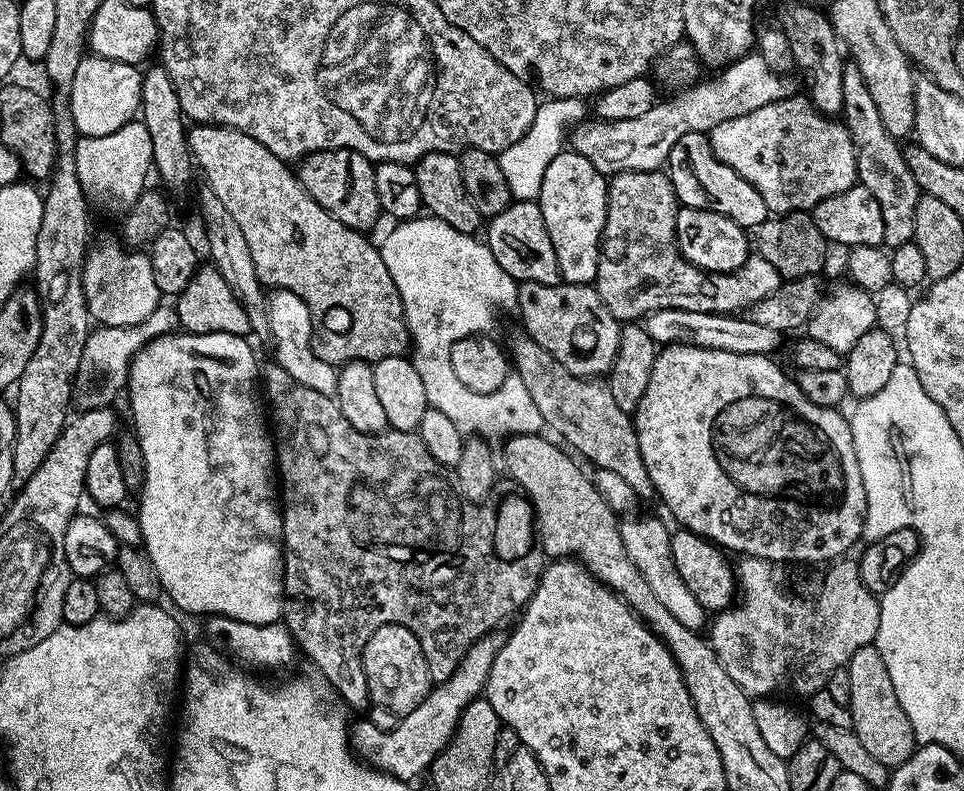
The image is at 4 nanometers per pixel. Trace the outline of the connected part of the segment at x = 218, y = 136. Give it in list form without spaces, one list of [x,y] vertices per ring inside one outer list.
[[[196,124],[188,128],[188,145],[199,175],[200,172],[204,175],[203,183],[212,188],[214,194],[218,194],[218,199],[221,200],[222,206],[226,206],[230,218],[234,218],[234,222],[238,222],[238,227],[242,229],[242,235],[246,238],[246,246],[250,246],[250,258],[254,258],[254,270],[258,270],[260,283],[272,290],[285,288],[298,294],[298,298],[302,298],[302,302],[306,302],[306,306],[312,311],[312,318],[318,329],[314,336],[315,343],[313,343],[312,352],[318,354],[318,358],[322,358],[322,362],[330,362],[337,366],[346,365],[351,360],[375,362],[382,358],[402,356],[409,351],[410,339],[402,298],[399,297],[398,288],[382,260],[379,247],[375,243],[372,245],[367,240],[369,237],[365,233],[356,232],[350,226],[338,222],[338,218],[334,218],[334,214],[330,214],[325,208],[318,206],[318,202],[314,202],[314,198],[310,198],[310,194],[300,185],[299,175],[295,171],[288,172],[289,165],[285,161],[279,160],[274,154],[270,154],[270,150],[266,150],[266,146],[262,146],[262,142],[250,138],[250,134],[218,124]]]

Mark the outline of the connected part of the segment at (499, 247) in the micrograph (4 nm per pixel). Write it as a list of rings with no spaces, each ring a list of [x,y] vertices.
[[[513,199],[502,214],[491,217],[486,224],[488,236],[486,243],[502,266],[513,279],[520,284],[526,282],[542,282],[543,284],[559,284],[560,267],[554,254],[554,242],[550,242],[550,234],[546,230],[546,222],[542,218],[542,210],[535,200]]]

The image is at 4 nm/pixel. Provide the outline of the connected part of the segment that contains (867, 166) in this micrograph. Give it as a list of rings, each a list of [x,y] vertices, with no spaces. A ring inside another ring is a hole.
[[[851,62],[845,63],[842,74],[842,106],[842,122],[848,127],[856,151],[857,181],[865,184],[870,194],[874,194],[882,210],[884,244],[893,249],[913,243],[914,210],[922,195],[920,187],[918,182],[914,182],[914,174],[910,174],[910,166],[906,166],[904,148],[896,145],[899,144],[897,137],[888,133],[882,123],[878,105],[866,86],[866,78],[862,78],[858,66]]]

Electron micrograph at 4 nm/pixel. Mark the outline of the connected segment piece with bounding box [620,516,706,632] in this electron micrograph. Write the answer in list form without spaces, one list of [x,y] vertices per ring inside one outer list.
[[[644,516],[641,520],[620,520],[620,537],[622,546],[626,546],[626,554],[630,554],[630,562],[638,566],[638,571],[642,573],[642,578],[650,585],[650,590],[662,601],[662,606],[682,622],[690,630],[700,632],[703,629],[704,616],[706,610],[694,598],[694,593],[686,587],[686,582],[682,582],[682,574],[674,566],[674,558],[670,554],[670,542],[672,532],[660,520],[655,520],[652,516]]]

